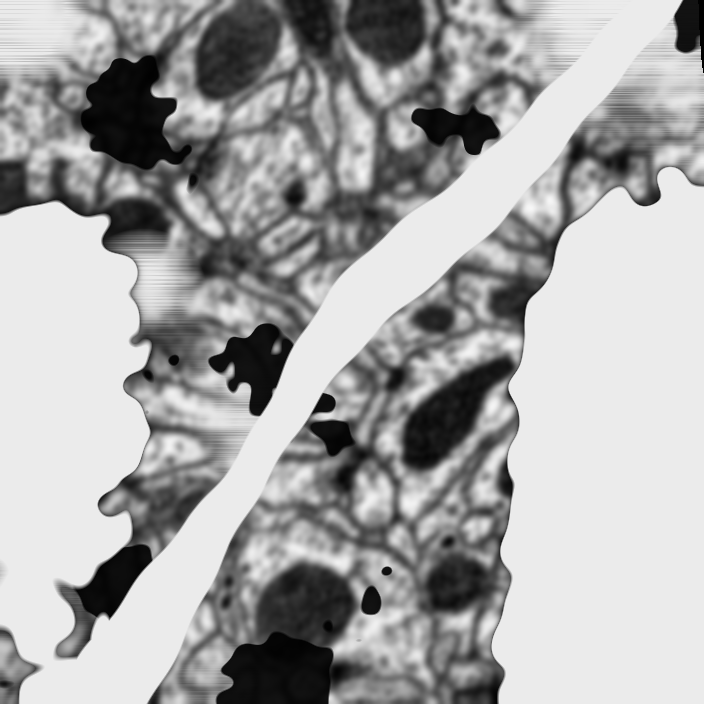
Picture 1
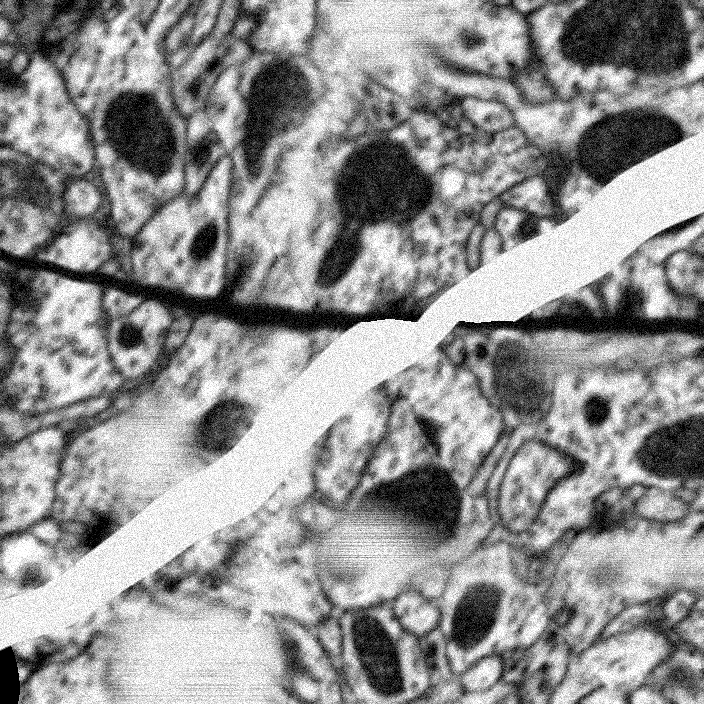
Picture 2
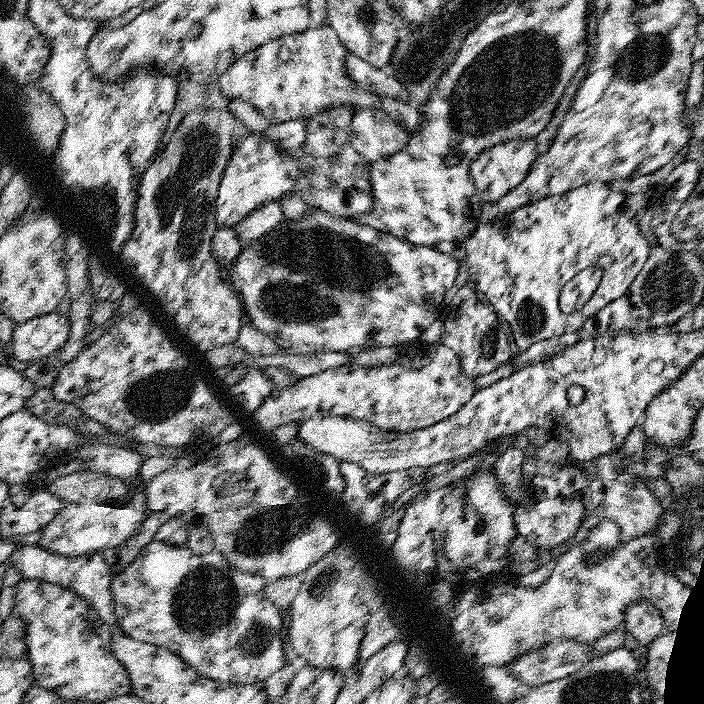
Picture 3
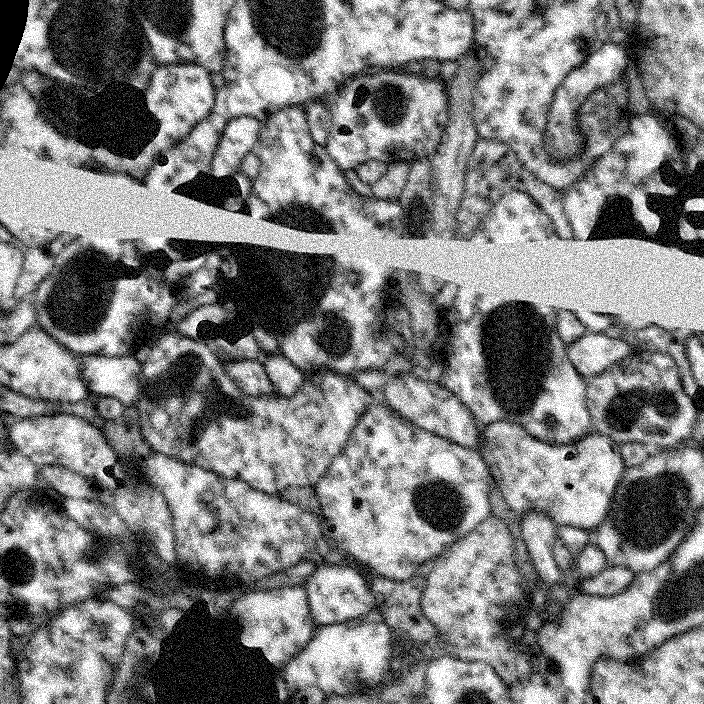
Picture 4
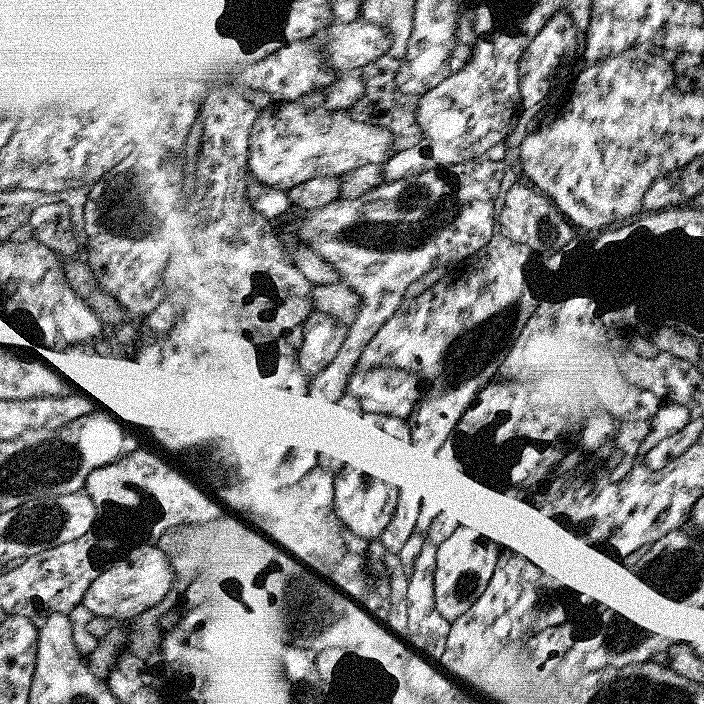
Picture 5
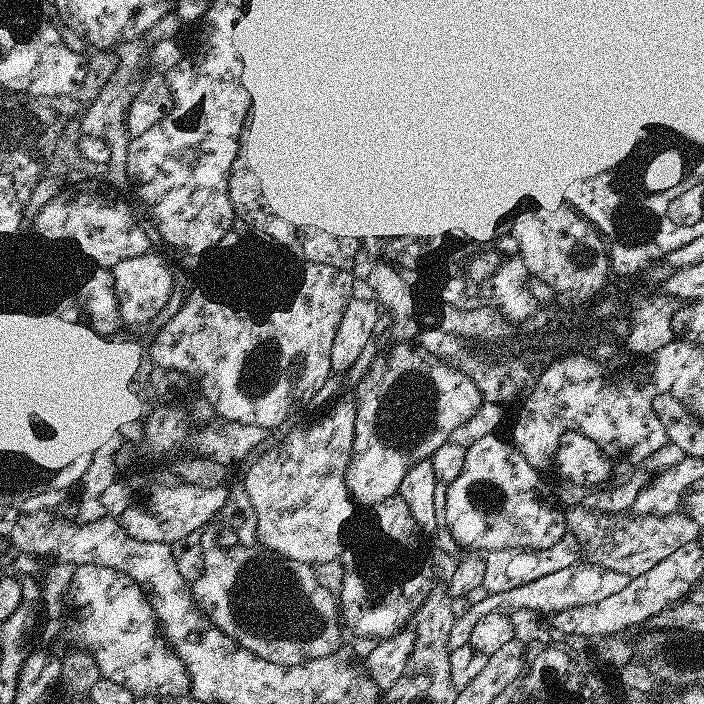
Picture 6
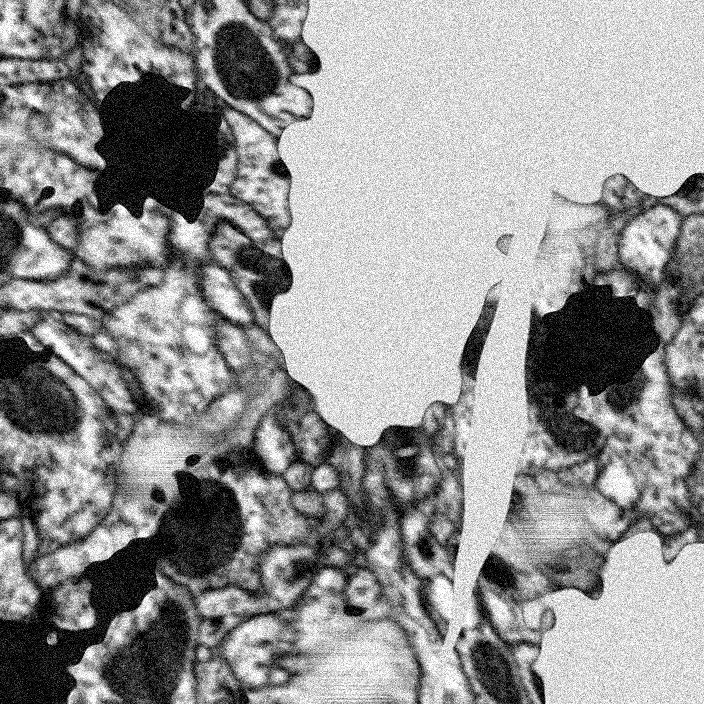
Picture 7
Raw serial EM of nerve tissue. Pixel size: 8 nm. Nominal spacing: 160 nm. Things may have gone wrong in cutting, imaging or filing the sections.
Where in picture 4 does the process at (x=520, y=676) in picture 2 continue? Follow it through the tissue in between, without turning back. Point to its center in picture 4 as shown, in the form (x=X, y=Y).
(x=701, y=147)

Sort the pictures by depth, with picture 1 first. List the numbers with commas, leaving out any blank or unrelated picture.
1, 7, 5, 3, 6, 4, 2

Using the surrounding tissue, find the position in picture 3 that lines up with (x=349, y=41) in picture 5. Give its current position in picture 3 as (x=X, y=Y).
(x=319, y=61)

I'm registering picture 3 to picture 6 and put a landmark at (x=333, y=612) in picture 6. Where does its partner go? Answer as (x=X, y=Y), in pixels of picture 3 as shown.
(x=274, y=630)

